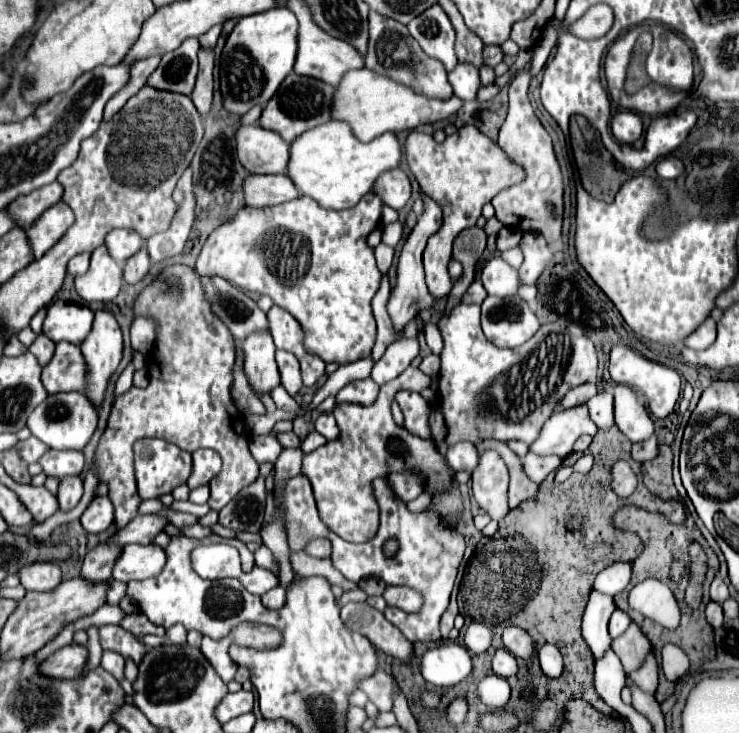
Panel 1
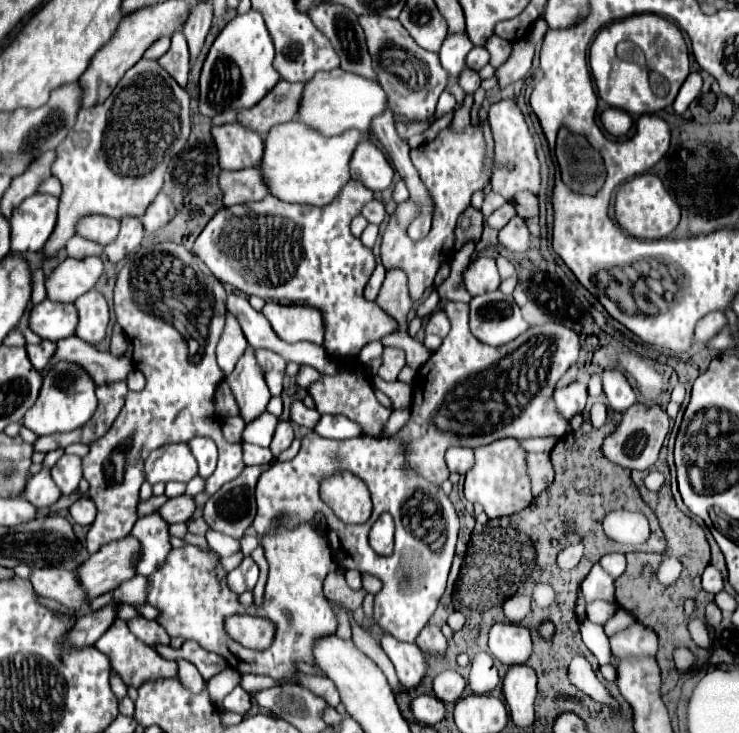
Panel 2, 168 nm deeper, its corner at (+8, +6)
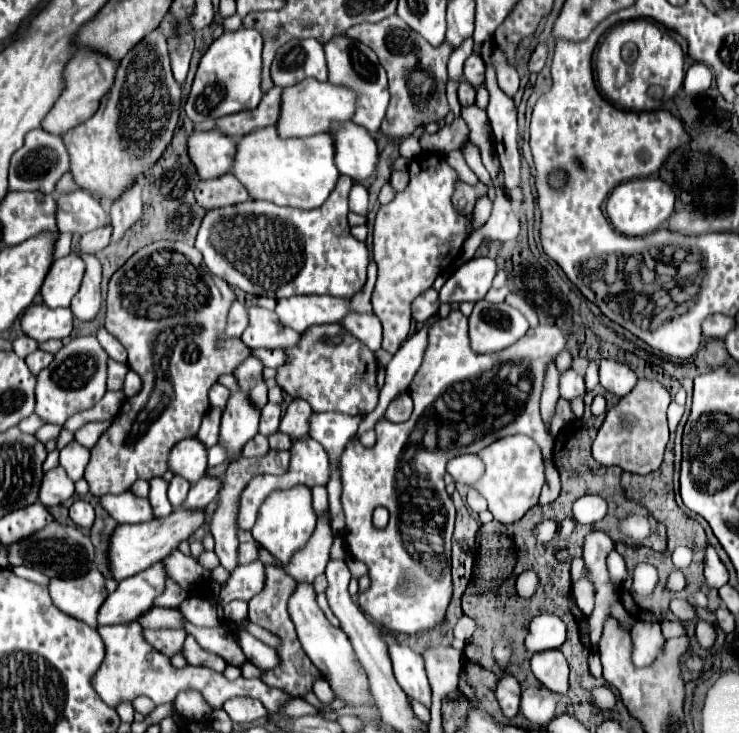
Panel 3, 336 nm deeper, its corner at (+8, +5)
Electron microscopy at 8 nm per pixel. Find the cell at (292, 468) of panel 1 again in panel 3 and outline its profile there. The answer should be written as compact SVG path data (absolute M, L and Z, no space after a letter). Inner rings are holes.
M293 400L287 406L285 416L281 418L281 426L279 430L289 434L291 440L299 440L309 436L309 418L311 418L313 410L305 400Z

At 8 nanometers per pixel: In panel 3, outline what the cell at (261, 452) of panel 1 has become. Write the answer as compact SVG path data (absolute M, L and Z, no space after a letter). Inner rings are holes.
M267 402L261 410L261 424L259 424L259 432L263 436L269 436L271 432L275 432L279 428L279 420L281 420L281 406Z

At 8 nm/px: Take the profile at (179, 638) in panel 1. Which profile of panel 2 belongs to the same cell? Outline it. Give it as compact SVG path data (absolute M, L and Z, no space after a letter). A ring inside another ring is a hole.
M177 659L177 665L179 665L179 677L181 677L181 683L187 687L187 689L193 689L195 693L203 689L203 677L197 673L197 667L189 661L183 661L183 659Z

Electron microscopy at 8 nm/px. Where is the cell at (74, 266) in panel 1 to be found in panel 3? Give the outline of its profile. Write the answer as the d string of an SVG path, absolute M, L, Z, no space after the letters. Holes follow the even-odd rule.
M111 224L101 226L101 228L89 232L81 238L81 250L89 252L89 254L95 254L109 244L109 238L111 238Z

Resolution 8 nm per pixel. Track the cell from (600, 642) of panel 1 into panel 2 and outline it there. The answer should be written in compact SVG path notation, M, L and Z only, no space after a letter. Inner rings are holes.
M593 565L593 569L589 571L589 575L585 577L585 581L581 583L581 591L585 597L585 605L597 601L597 599L605 599L605 601L613 601L613 577L609 577L599 565Z

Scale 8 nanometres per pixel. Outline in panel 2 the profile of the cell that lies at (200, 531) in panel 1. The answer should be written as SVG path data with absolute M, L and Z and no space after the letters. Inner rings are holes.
M209 529L209 531L205 533L205 539L207 539L207 543L209 543L221 557L229 557L231 553L239 551L239 541L237 541L237 539L229 537L229 535L221 535L221 533L213 531L213 529Z

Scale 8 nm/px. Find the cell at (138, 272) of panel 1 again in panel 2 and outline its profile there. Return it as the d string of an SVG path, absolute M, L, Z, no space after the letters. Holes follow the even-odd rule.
M125 219L121 221L121 231L117 241L113 241L113 245L107 245L103 249L103 253L107 255L107 259L111 263L119 263L123 261L133 249L137 249L143 241L143 225L137 219Z

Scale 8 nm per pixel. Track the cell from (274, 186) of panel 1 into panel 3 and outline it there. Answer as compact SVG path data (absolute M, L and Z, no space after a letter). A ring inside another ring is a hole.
M223 174L221 178L213 178L213 180L203 180L195 188L195 200L205 210L233 206L245 202L247 198L249 198L247 190L231 174Z

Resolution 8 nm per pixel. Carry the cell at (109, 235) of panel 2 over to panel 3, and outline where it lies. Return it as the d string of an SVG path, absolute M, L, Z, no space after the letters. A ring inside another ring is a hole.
M85 190L55 194L55 202L57 202L55 220L59 232L87 234L109 222L105 208L95 198L85 194Z

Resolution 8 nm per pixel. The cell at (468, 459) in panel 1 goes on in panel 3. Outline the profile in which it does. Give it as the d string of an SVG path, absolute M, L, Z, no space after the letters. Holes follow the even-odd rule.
M461 454L461 456L455 456L453 460L449 460L447 472L453 476L453 480L457 484L471 486L483 476L485 464L477 454Z

